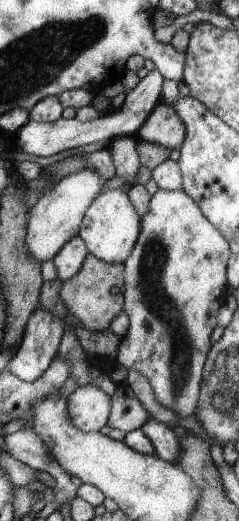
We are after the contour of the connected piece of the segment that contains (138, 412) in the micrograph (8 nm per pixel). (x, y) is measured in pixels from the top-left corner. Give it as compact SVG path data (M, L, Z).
M117 386L111 396L111 413L107 422L110 428L130 432L140 429L149 418L150 414L132 390L127 386Z

